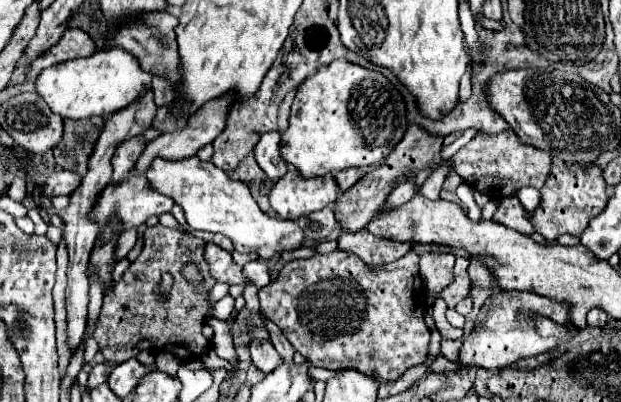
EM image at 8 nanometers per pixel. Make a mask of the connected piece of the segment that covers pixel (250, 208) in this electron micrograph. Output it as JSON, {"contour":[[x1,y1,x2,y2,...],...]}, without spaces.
{"contour":[[197,156,183,160,155,158,145,176,153,190,171,196,173,202,183,208,191,228,213,234,219,232,231,238,237,252,255,252,263,260,269,260,273,254,295,250,303,242,303,230,293,220,281,220,263,214,253,200,247,184,225,174,213,166,213,162,201,162]]}

